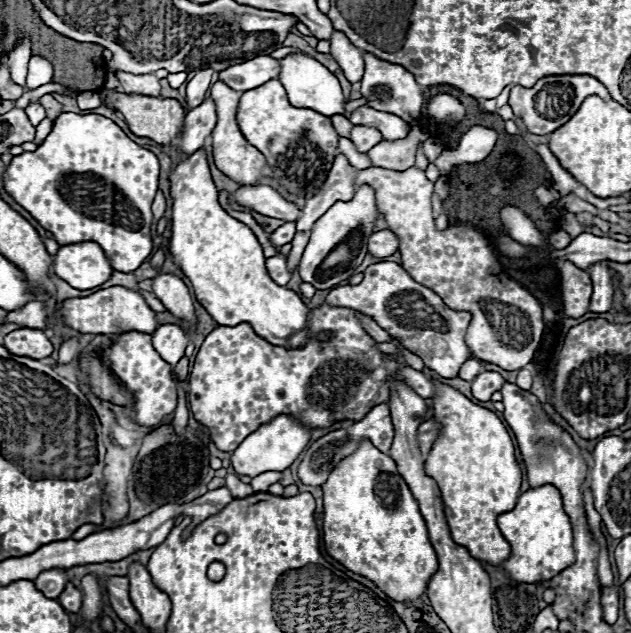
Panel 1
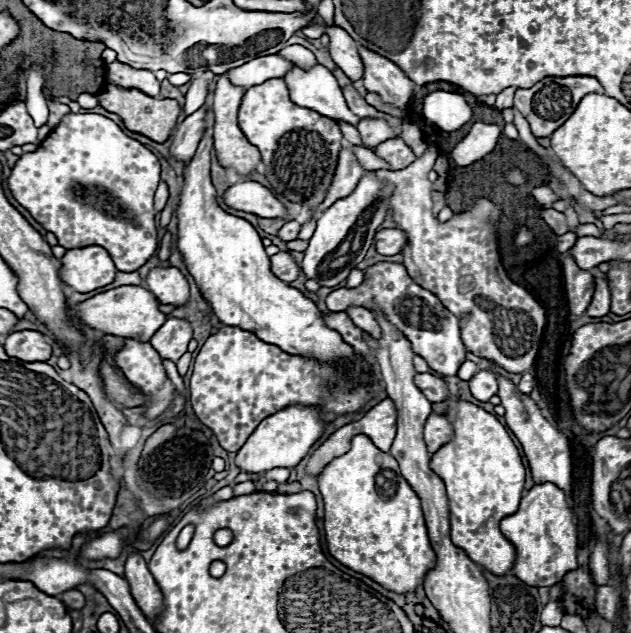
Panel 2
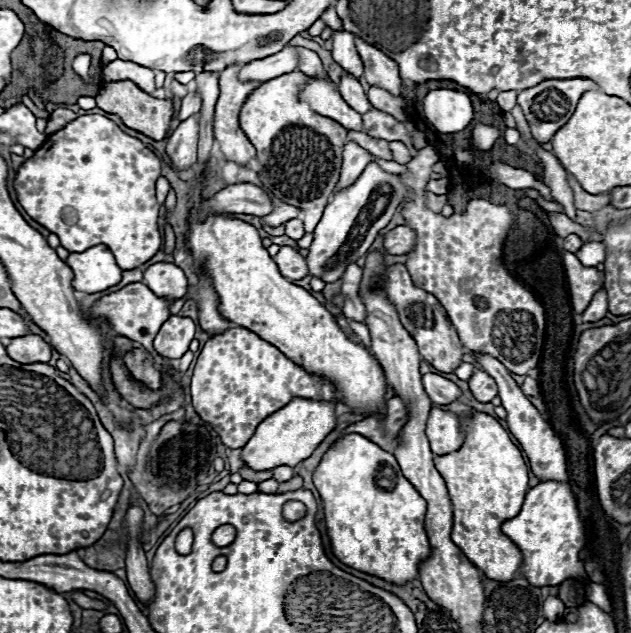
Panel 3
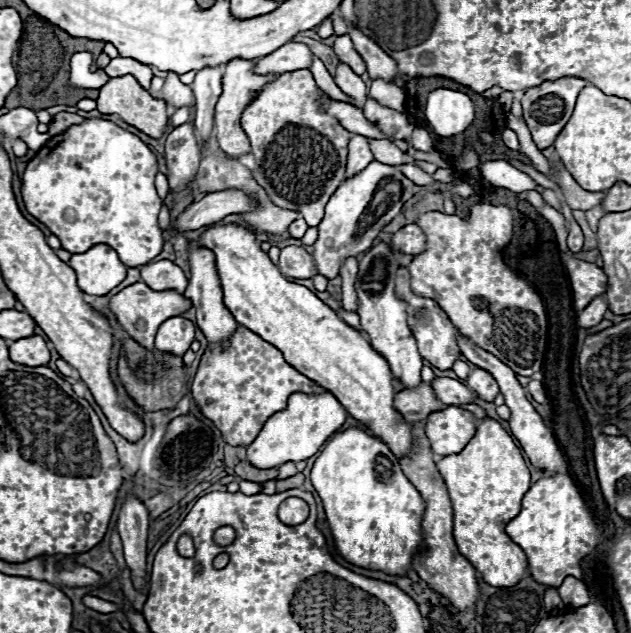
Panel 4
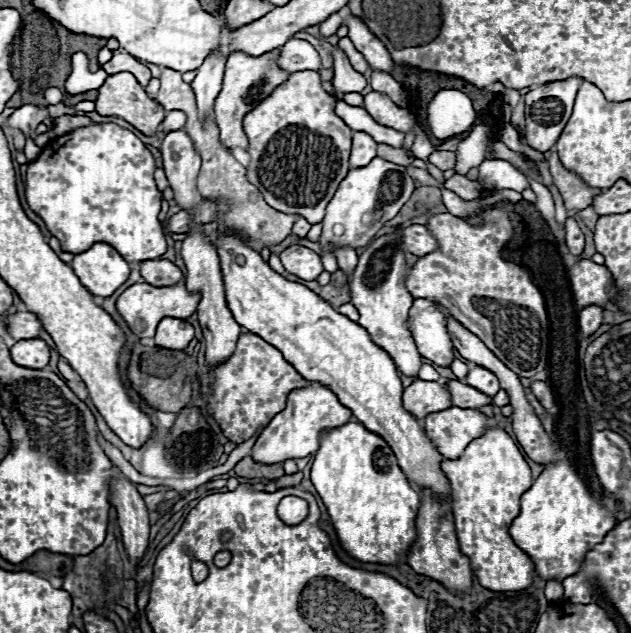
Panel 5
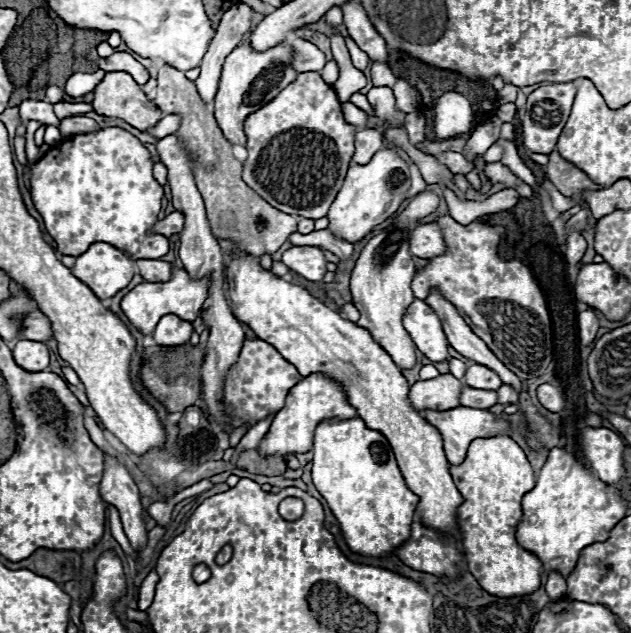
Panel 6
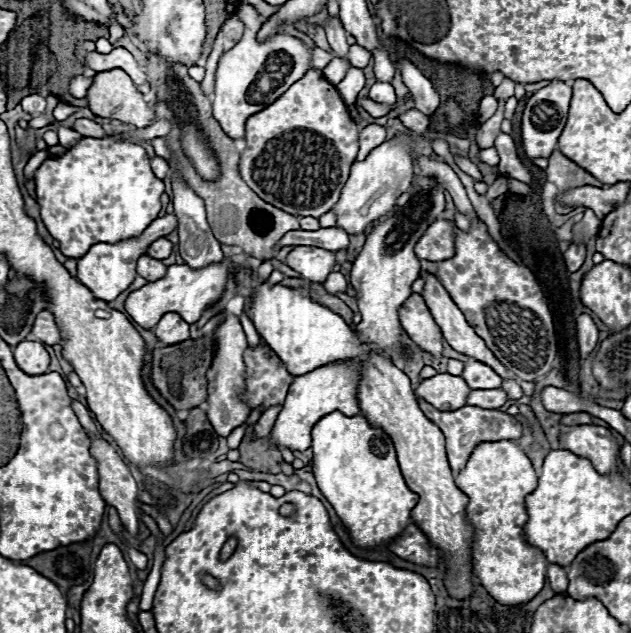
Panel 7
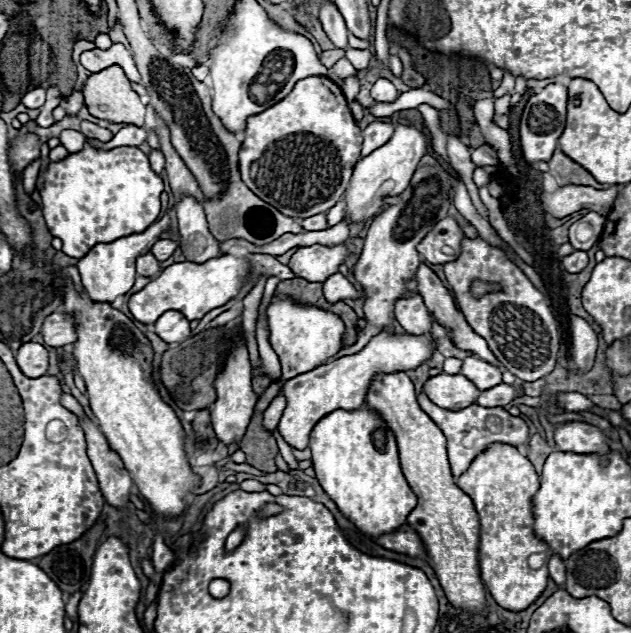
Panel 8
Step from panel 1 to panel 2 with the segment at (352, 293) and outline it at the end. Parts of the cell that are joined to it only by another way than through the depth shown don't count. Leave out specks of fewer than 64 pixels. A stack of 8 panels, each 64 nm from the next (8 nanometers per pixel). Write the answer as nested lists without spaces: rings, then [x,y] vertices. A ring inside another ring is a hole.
[[[380,262],[366,270],[366,278],[358,288],[340,288],[328,294],[326,306],[330,312],[342,312],[348,306],[364,306],[368,310],[382,308],[392,324],[396,324],[404,336],[410,340],[412,350],[422,356],[432,370],[442,376],[454,376],[462,362],[466,360],[466,348],[460,340],[458,318],[452,316],[442,302],[428,290],[420,288],[406,272],[404,264]]]

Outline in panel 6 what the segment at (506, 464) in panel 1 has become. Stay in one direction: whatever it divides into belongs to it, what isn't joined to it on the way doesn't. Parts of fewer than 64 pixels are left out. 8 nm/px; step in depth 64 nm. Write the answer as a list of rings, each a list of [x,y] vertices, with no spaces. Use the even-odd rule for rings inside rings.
[[[494,436],[494,438],[478,438],[470,444],[466,460],[460,466],[450,466],[450,474],[454,478],[456,488],[464,496],[464,504],[458,508],[458,524],[462,530],[462,544],[464,554],[468,560],[468,570],[474,574],[478,584],[490,592],[492,596],[500,598],[514,598],[514,596],[528,596],[540,588],[540,574],[542,562],[536,554],[520,548],[516,540],[516,526],[522,520],[522,496],[534,488],[534,470],[524,454],[524,450],[508,436]]]

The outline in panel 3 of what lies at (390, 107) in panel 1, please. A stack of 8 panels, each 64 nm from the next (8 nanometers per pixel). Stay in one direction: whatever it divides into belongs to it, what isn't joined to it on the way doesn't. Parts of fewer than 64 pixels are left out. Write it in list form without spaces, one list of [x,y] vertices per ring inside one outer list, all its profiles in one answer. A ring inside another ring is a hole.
[[[358,36],[354,40],[356,40],[356,48],[364,62],[364,76],[368,80],[368,84],[380,86],[380,88],[400,96],[404,90],[404,82],[398,74],[398,64],[392,58],[384,56],[384,52],[380,52],[378,48],[372,48],[372,44],[360,40]]]

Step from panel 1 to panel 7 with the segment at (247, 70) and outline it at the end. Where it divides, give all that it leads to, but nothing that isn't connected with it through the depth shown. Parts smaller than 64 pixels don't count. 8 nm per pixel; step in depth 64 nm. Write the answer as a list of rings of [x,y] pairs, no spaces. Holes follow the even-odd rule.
[[[310,48],[312,50],[312,66],[314,68],[326,68],[330,64],[330,60],[336,56],[334,52],[324,52],[320,48]]]

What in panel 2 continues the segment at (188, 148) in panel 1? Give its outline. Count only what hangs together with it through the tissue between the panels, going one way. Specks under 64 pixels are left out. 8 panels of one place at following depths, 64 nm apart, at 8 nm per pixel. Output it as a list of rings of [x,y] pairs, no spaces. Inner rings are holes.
[[[202,106],[200,110],[196,110],[194,114],[190,114],[174,132],[172,136],[172,146],[170,146],[170,154],[178,160],[178,162],[188,162],[192,160],[198,142],[202,138],[202,132],[206,128],[212,126],[214,114],[206,110],[206,106]]]

